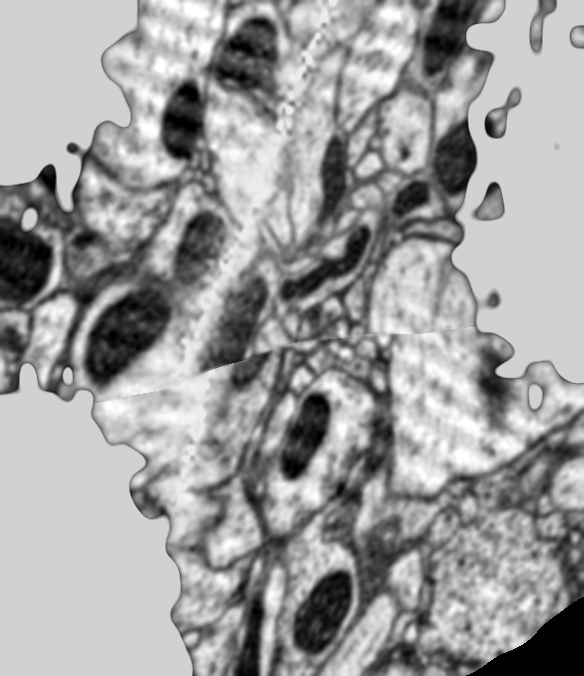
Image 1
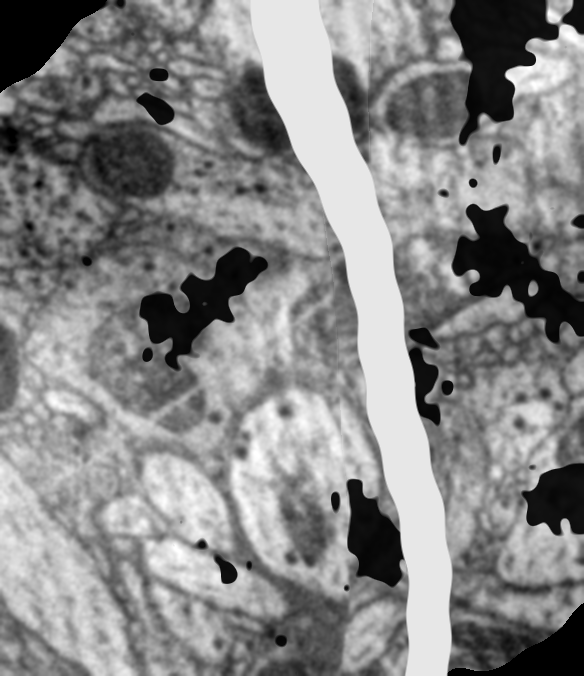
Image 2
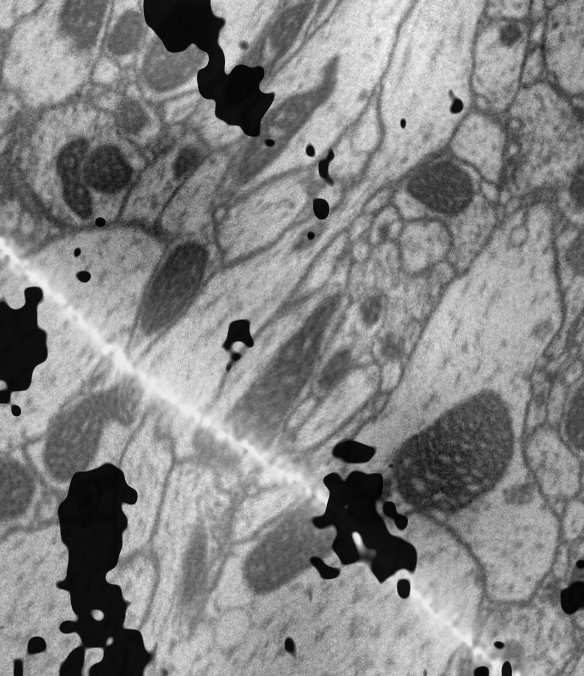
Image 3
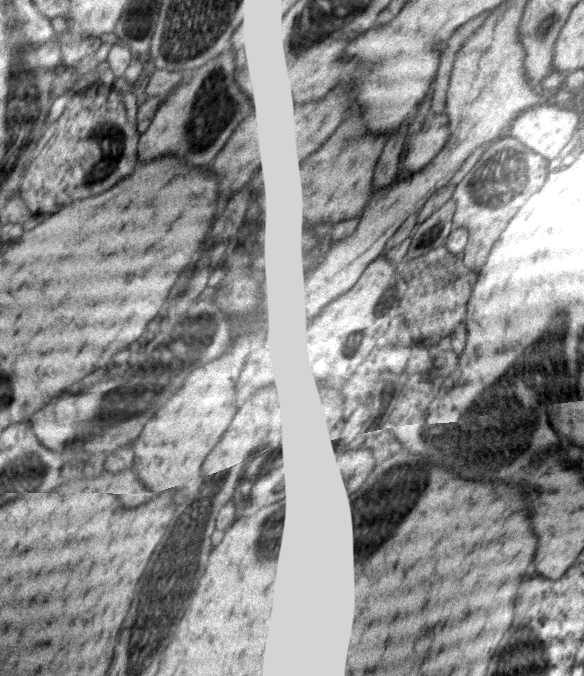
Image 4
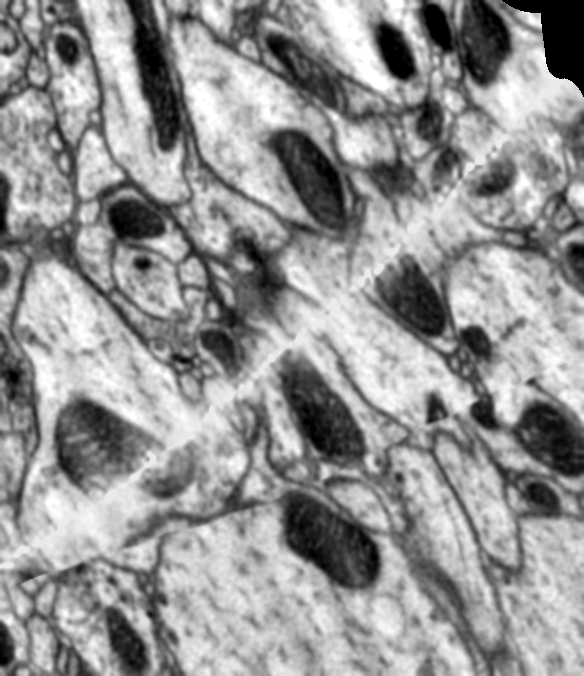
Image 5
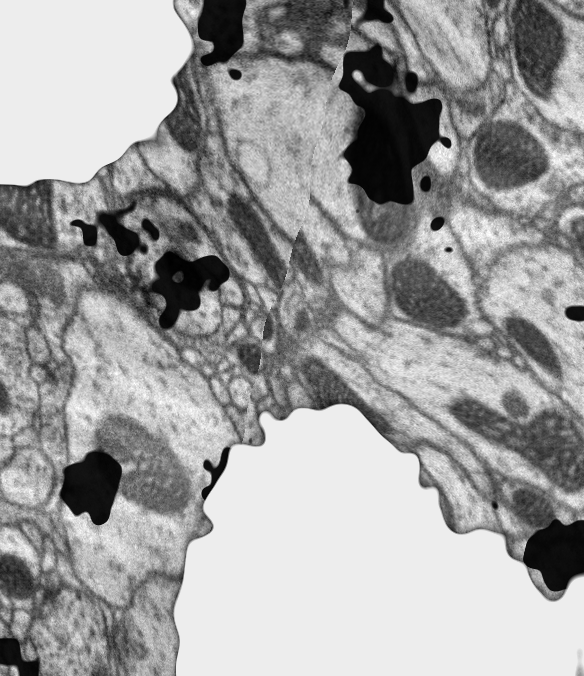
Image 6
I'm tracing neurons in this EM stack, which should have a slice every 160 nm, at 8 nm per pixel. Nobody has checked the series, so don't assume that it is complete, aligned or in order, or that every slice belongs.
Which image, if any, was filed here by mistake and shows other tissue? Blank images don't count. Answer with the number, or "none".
2

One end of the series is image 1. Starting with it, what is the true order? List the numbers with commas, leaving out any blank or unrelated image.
1, 6, 5, 3, 4

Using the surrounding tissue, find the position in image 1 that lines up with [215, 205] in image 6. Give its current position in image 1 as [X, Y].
[230, 449]

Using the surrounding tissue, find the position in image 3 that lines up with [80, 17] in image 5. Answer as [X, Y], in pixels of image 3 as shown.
[479, 4]

